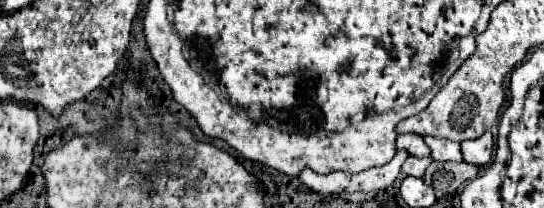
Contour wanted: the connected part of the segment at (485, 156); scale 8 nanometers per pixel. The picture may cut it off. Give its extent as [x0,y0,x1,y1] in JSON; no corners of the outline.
[461,133,493,167]

